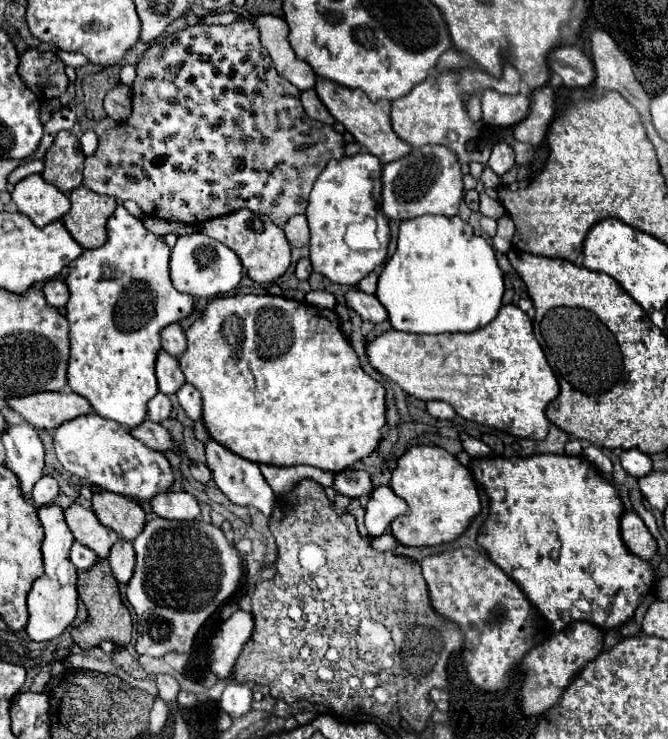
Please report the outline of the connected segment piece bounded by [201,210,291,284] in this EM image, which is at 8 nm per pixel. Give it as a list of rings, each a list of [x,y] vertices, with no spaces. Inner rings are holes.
[[[239,210],[227,216],[219,216],[219,218],[211,218],[201,226],[201,232],[219,240],[221,244],[225,244],[227,248],[231,248],[243,268],[247,270],[249,278],[253,282],[259,284],[271,284],[275,282],[291,264],[291,250],[289,250],[289,242],[283,234],[281,228],[277,228],[267,216],[263,214],[255,214],[251,210]]]

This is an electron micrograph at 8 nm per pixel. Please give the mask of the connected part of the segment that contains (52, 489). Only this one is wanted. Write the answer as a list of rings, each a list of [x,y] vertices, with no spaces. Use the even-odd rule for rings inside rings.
[[[43,476],[33,486],[33,492],[31,492],[31,500],[37,508],[53,504],[57,500],[57,496],[59,496],[59,486],[57,486],[57,480],[53,476]]]

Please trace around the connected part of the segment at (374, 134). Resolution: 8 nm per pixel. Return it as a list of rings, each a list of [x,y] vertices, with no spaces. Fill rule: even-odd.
[[[319,78],[315,84],[315,90],[319,92],[319,98],[323,100],[323,104],[327,106],[327,110],[333,114],[333,118],[337,122],[341,122],[347,132],[351,132],[355,136],[355,140],[373,156],[377,156],[381,160],[381,164],[389,164],[393,160],[399,160],[401,156],[407,156],[411,152],[411,146],[401,140],[393,128],[391,128],[391,120],[389,120],[389,108],[391,104],[387,100],[379,100],[379,102],[371,102],[363,90],[351,90],[339,84],[333,84],[325,78]]]

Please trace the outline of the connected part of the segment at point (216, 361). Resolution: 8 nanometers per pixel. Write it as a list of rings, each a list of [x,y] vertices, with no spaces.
[[[237,294],[237,296],[225,296],[215,298],[205,306],[201,316],[185,330],[187,336],[187,350],[183,356],[179,356],[179,366],[185,374],[185,380],[193,384],[203,398],[203,424],[209,432],[209,436],[219,442],[221,446],[229,448],[231,452],[257,462],[257,464],[271,464],[271,466],[315,466],[329,472],[341,472],[355,462],[363,460],[375,448],[381,440],[381,428],[385,426],[385,388],[375,382],[361,366],[359,360],[351,348],[351,342],[341,334],[339,330],[339,318],[333,310],[323,310],[309,306],[305,302],[297,302],[283,296],[257,296],[257,294]]]

